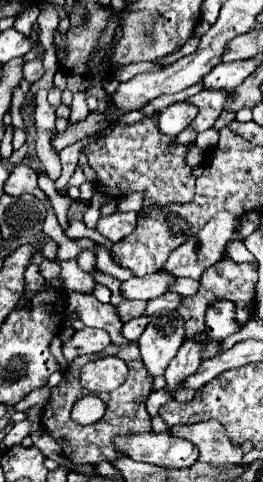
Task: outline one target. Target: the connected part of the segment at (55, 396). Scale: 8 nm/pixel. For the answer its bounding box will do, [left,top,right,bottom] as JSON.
[41,343,153,465]

